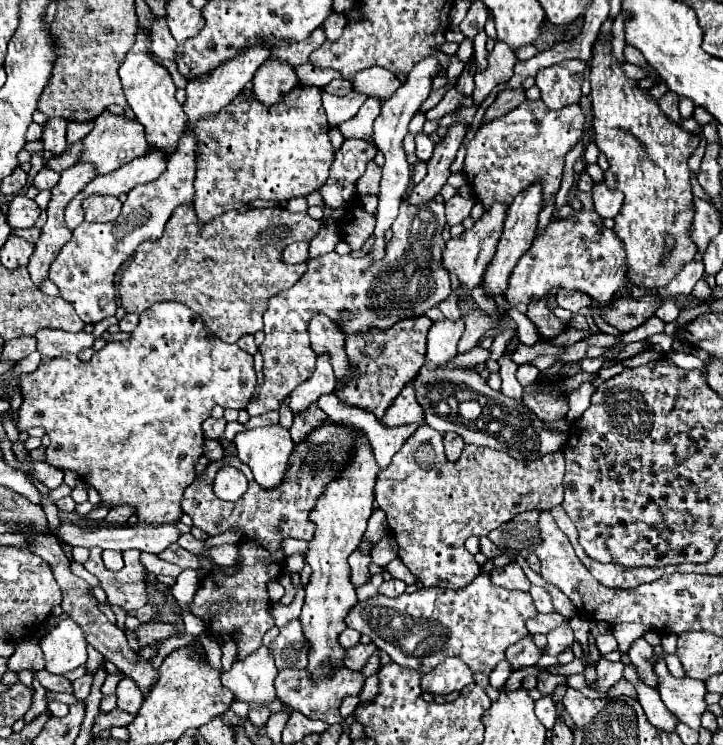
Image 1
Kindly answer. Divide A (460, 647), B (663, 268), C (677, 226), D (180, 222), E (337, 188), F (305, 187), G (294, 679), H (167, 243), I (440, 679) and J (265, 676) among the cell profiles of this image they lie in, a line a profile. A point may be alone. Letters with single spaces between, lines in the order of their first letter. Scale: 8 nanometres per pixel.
A
B C
D H
E
F
G
I
J

